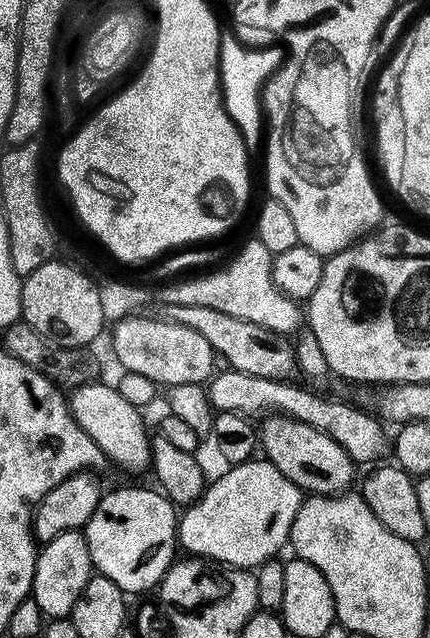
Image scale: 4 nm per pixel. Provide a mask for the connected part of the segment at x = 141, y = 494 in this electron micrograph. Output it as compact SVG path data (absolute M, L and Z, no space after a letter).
M130 485L127 489L103 492L100 503L96 503L96 511L92 511L92 519L88 519L84 530L95 570L101 576L112 579L112 583L116 583L116 587L120 587L127 595L142 593L145 589L153 590L161 583L162 577L176 557L174 549L176 550L178 540L179 514L165 493L154 489L141 489L138 485Z

